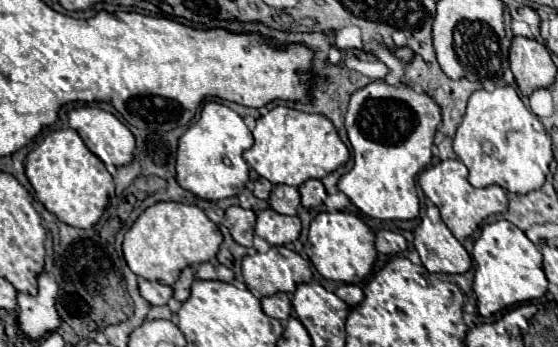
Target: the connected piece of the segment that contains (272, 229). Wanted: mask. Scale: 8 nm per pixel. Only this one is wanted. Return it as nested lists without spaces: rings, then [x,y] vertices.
[[[267,208],[257,214],[255,234],[267,240],[271,246],[275,244],[289,244],[299,238],[301,220],[297,216],[283,216],[273,208]]]

